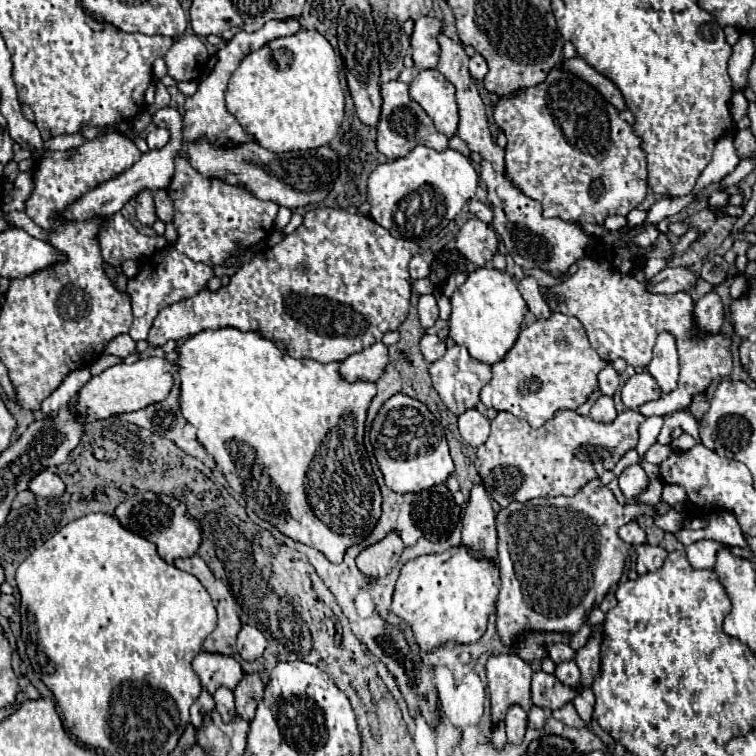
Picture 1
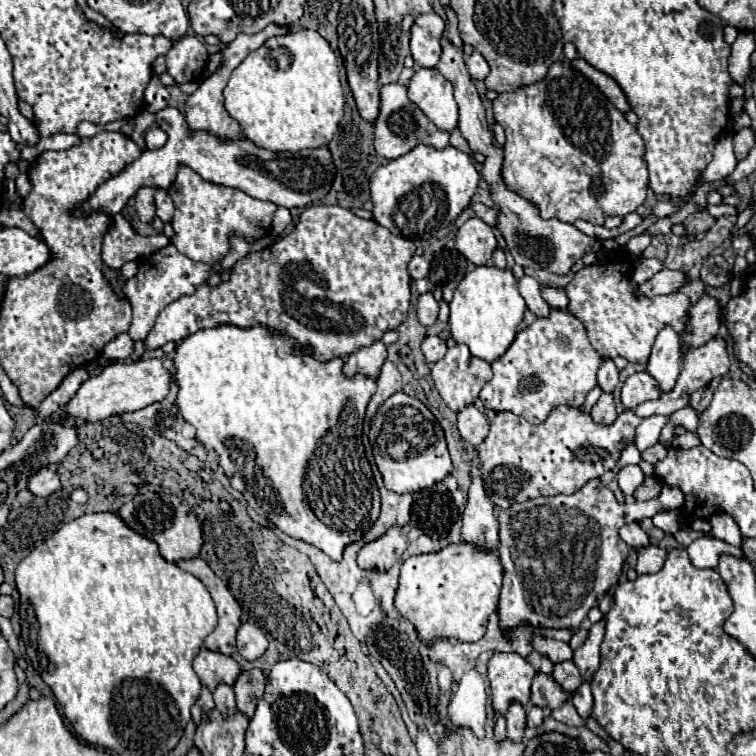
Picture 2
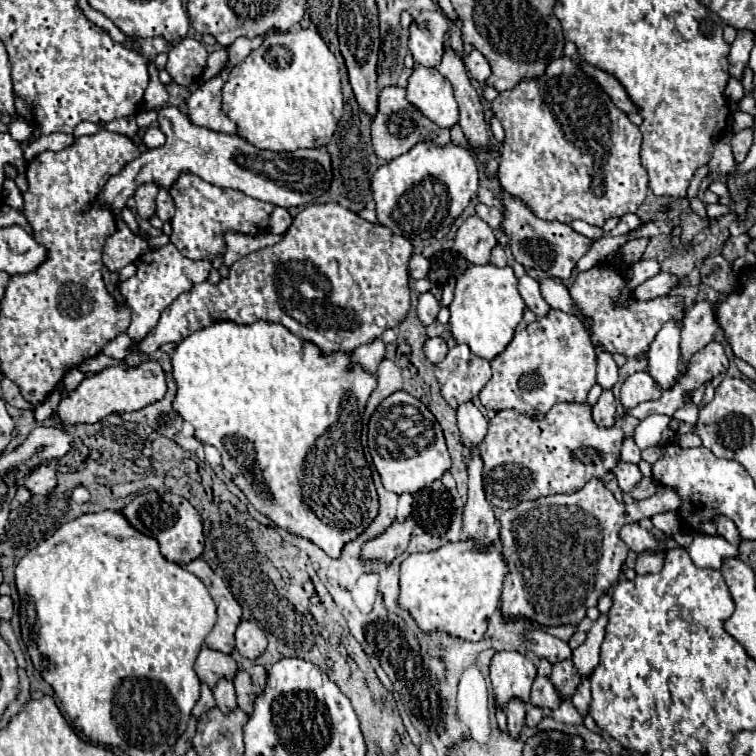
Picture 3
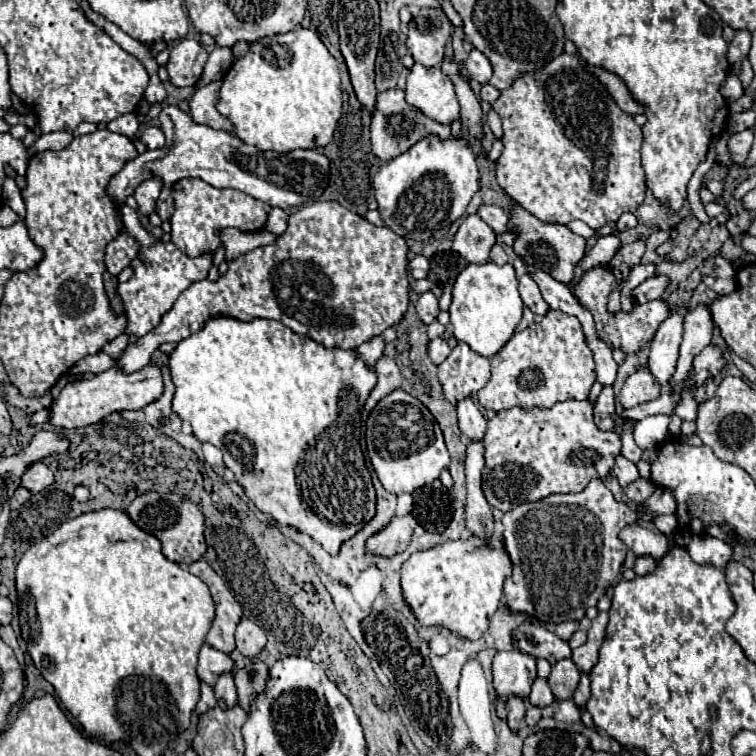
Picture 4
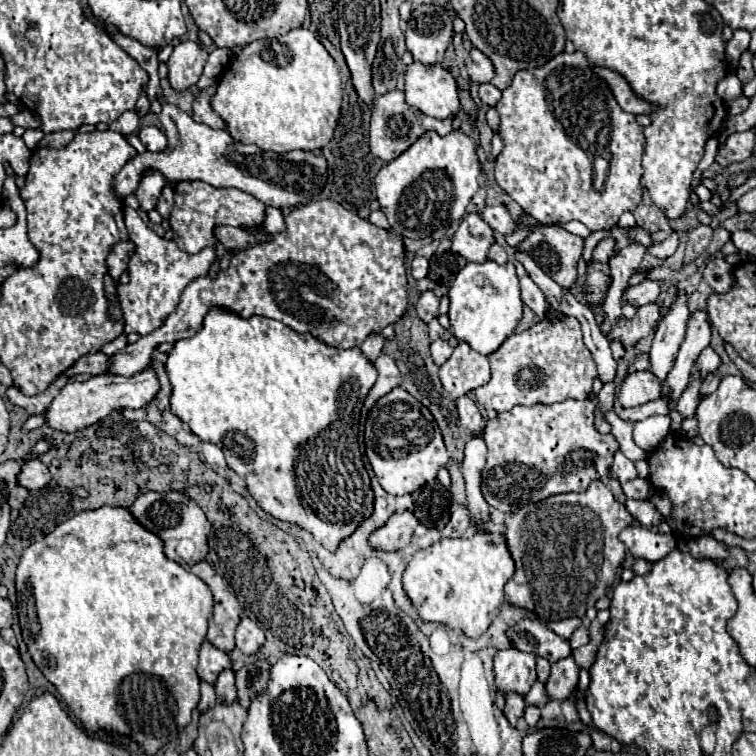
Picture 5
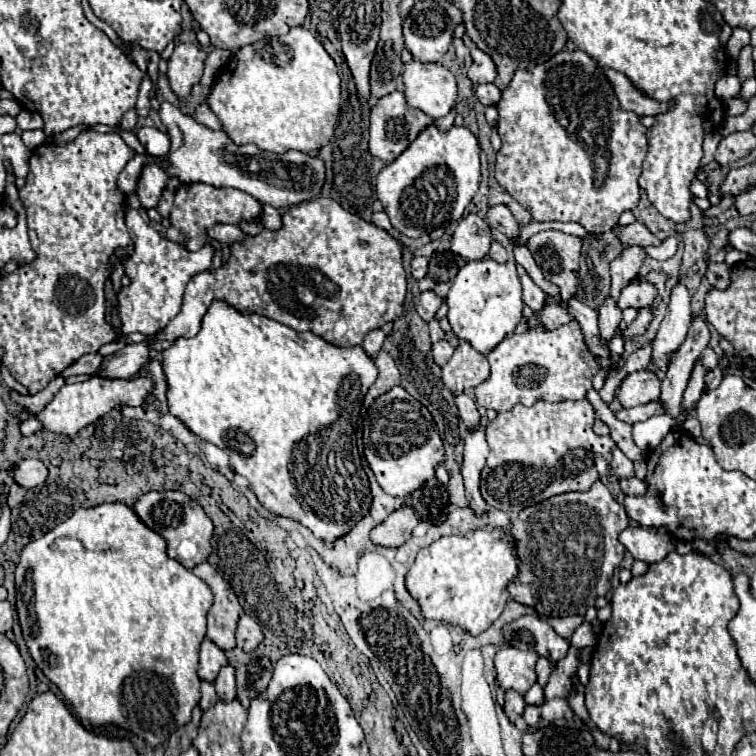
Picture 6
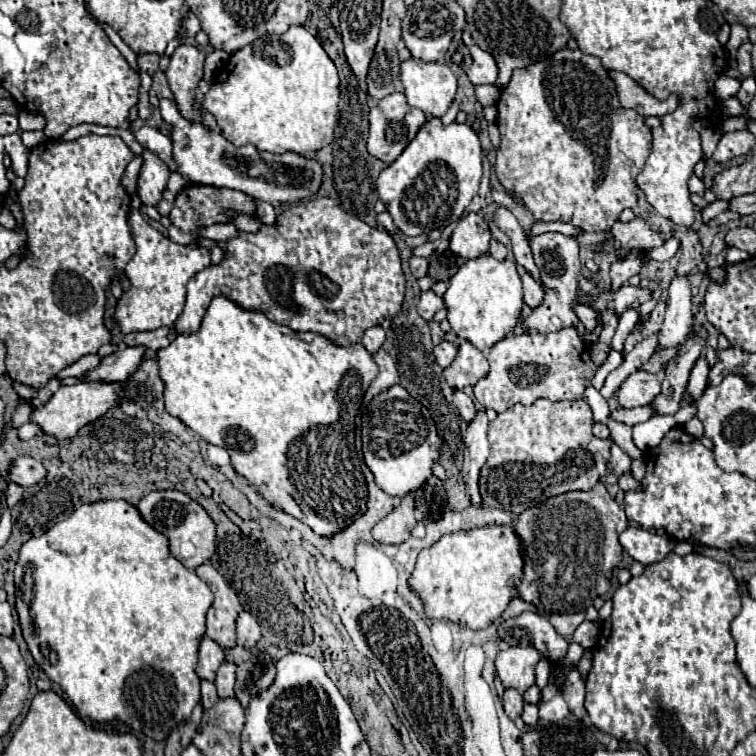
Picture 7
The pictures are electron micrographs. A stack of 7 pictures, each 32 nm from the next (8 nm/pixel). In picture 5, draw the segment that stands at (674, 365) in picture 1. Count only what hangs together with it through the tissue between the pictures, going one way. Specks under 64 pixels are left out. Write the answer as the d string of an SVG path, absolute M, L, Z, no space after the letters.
M678 292L678 298L670 312L662 318L654 332L652 348L650 348L650 372L664 382L668 372L674 366L674 358L678 354L678 348L682 344L682 338L686 334L686 322L688 322L690 310L688 310L688 296L686 292Z

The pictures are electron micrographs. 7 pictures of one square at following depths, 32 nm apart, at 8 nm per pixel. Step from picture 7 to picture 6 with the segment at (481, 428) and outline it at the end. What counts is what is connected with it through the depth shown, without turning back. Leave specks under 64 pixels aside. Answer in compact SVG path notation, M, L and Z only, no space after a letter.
M482 416L478 428L474 428L468 438L466 438L466 448L464 448L464 462L462 462L462 476L466 484L466 496L470 502L470 508L476 516L482 516L488 506L480 494L480 472L486 464L488 458L488 444L484 438L488 418Z

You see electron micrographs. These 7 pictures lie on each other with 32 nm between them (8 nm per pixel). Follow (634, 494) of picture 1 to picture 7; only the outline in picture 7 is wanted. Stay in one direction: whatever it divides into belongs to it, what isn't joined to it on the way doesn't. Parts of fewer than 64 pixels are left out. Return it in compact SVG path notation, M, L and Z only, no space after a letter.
M616 444L612 446L612 458L610 458L610 464L612 464L612 470L616 476L622 476L622 474L630 474L630 456L626 452L622 452Z

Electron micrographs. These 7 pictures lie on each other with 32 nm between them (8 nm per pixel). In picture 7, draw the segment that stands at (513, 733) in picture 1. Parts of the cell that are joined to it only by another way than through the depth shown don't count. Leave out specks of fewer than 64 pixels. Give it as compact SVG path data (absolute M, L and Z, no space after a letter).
M508 688L504 692L504 698L502 698L502 704L504 704L504 710L506 710L506 716L510 720L516 720L520 714L522 714L522 708L524 708L524 700L522 700L522 694L514 688Z

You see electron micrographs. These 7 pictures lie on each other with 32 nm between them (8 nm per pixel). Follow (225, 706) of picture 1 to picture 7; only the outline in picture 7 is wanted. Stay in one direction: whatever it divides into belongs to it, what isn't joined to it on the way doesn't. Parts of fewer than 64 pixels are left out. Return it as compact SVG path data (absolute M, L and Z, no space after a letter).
M224 662L220 666L218 676L214 680L220 698L234 698L234 680L236 680L234 672L236 672L236 664L232 664L232 662Z

